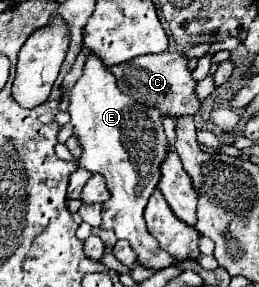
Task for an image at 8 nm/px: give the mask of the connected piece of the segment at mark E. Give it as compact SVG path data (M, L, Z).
M86 51L82 77L70 89L68 99L74 137L78 137L82 147L78 165L92 173L104 175L112 193L112 197L102 205L102 223L98 229L114 231L118 239L130 241L138 255L138 263L148 269L164 269L174 265L176 259L158 247L158 241L148 233L142 217L148 197L158 185L160 163L168 151L168 141L158 109L146 107L126 97L118 89L112 71L102 63L100 57L92 55L92 51Z

